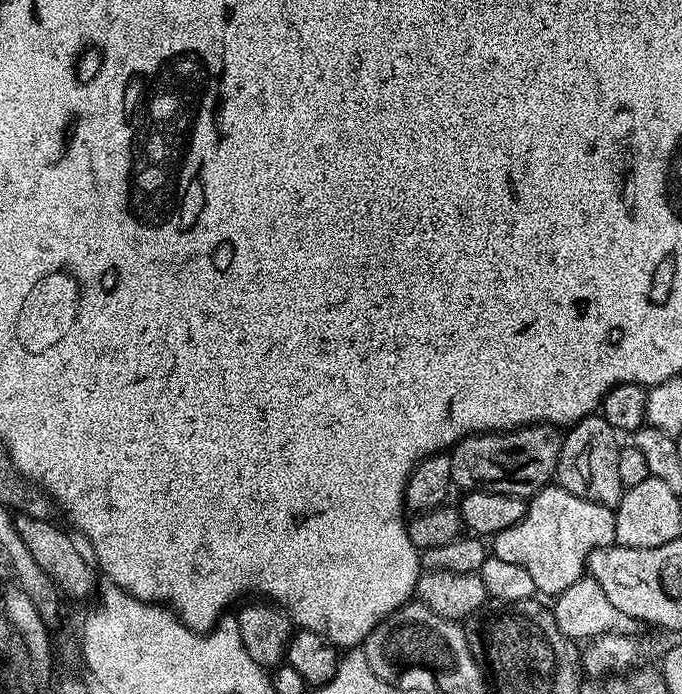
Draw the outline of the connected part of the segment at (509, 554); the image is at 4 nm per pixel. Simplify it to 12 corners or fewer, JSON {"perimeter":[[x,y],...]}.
{"perimeter":[[543,488],[491,541],[549,598],[616,544],[611,507]]}

